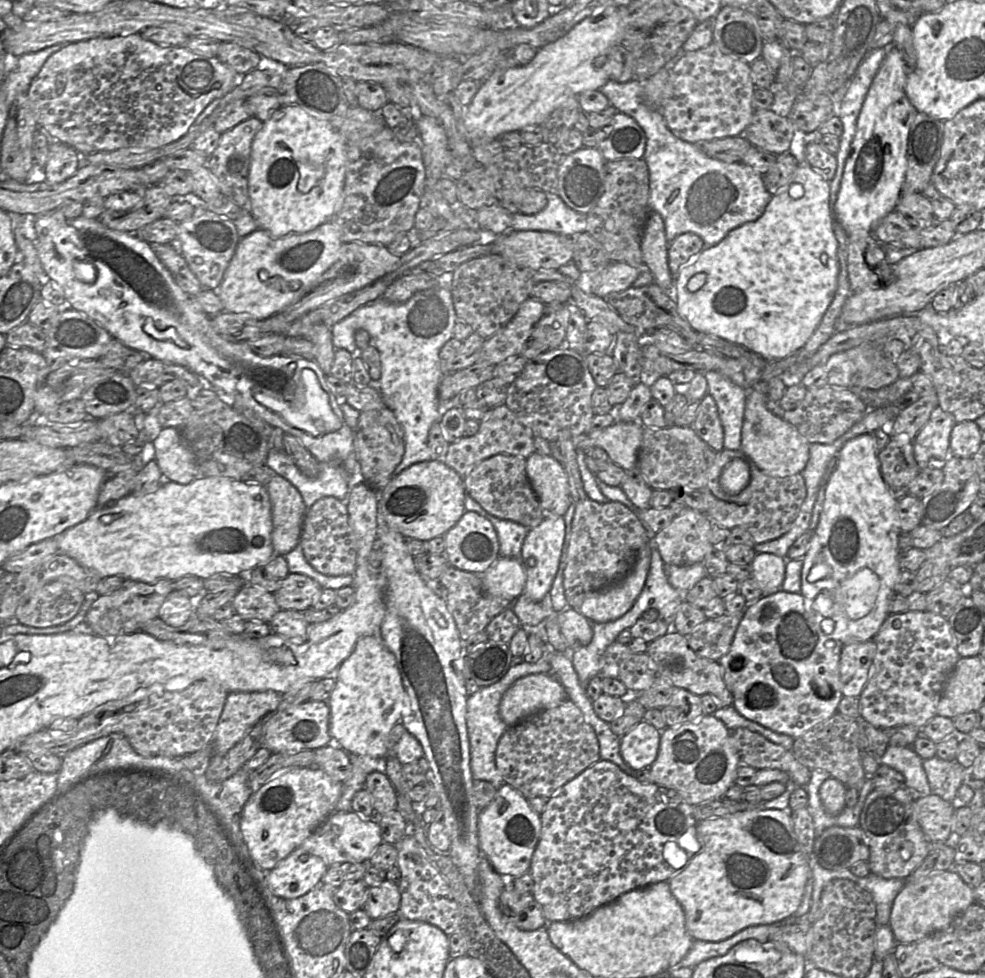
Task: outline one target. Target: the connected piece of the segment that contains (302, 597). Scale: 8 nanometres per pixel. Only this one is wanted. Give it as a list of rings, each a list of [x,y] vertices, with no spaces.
[[[289,573],[273,594],[280,610],[304,612],[311,608],[321,590],[321,585],[312,578],[303,574]]]

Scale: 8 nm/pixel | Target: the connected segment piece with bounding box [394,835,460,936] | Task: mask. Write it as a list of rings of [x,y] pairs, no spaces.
[[[405,835],[394,846],[398,851],[396,865],[401,872],[401,880],[398,884],[401,896],[398,910],[400,919],[427,922],[438,927],[448,936],[457,932],[460,926],[460,910],[438,868],[428,859],[424,849],[412,835]]]

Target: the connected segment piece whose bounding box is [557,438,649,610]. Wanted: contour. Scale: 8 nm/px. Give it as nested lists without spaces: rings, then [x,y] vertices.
[[[572,438],[557,442],[569,480],[570,496],[577,503],[563,587],[569,606],[578,610],[589,594],[623,579],[631,571],[640,549],[648,544],[649,535],[638,516],[625,504],[616,501],[599,503],[587,496],[577,462],[577,447]]]

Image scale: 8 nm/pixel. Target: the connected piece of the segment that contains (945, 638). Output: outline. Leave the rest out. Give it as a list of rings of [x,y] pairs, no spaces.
[[[929,611],[890,614],[873,641],[876,644],[876,654],[869,670],[868,681],[859,696],[860,719],[883,729],[904,725],[923,729],[937,715],[944,684],[960,659],[948,619]]]

